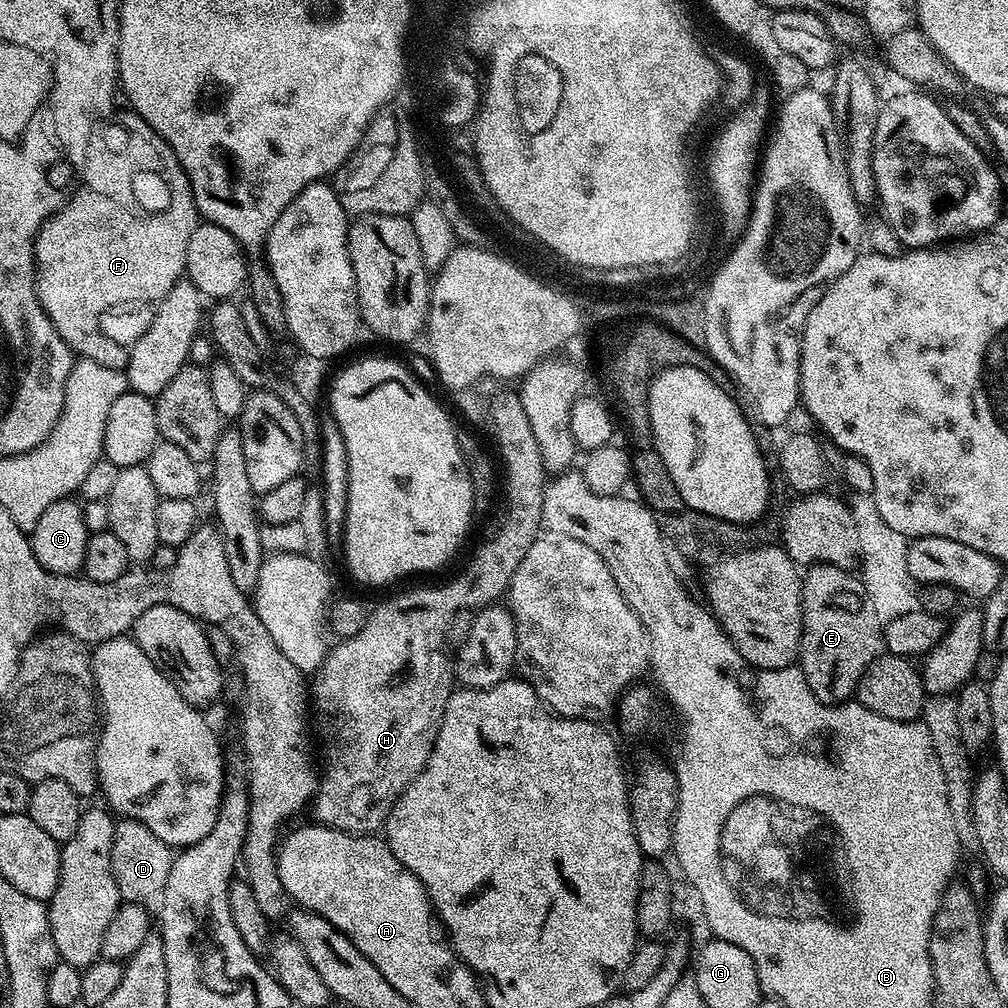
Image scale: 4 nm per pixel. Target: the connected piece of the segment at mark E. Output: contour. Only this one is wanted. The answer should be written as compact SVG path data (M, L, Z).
M813 564L803 573L800 597L804 625L798 666L814 698L823 704L851 701L862 674L882 652L882 623L875 616L861 577L833 564Z

